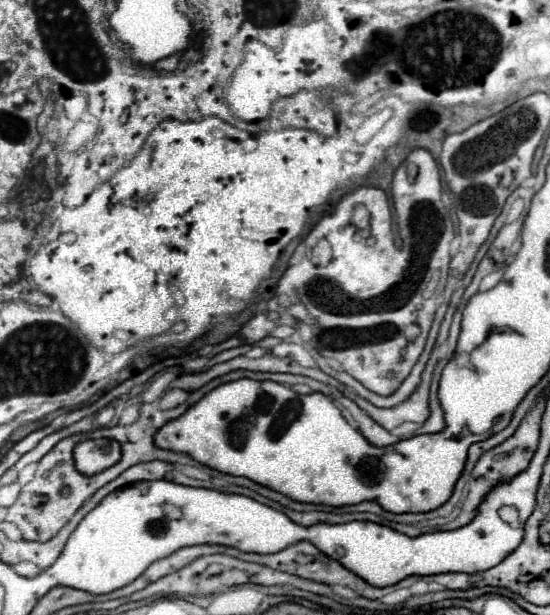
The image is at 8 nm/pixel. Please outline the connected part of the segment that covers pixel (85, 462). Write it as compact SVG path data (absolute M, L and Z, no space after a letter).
M100 438L100 440L80 442L74 450L74 460L76 460L76 468L82 474L90 476L114 466L120 460L120 454L122 450L116 440Z

